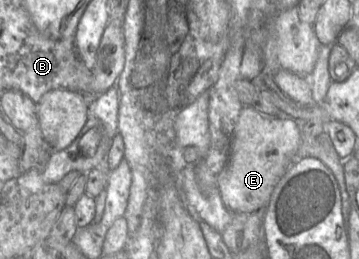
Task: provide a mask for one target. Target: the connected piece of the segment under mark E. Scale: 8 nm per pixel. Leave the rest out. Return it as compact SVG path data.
M244 106L235 126L229 159L218 176L218 188L225 207L232 213L251 213L267 207L271 195L297 158L301 134L290 118L265 116Z

